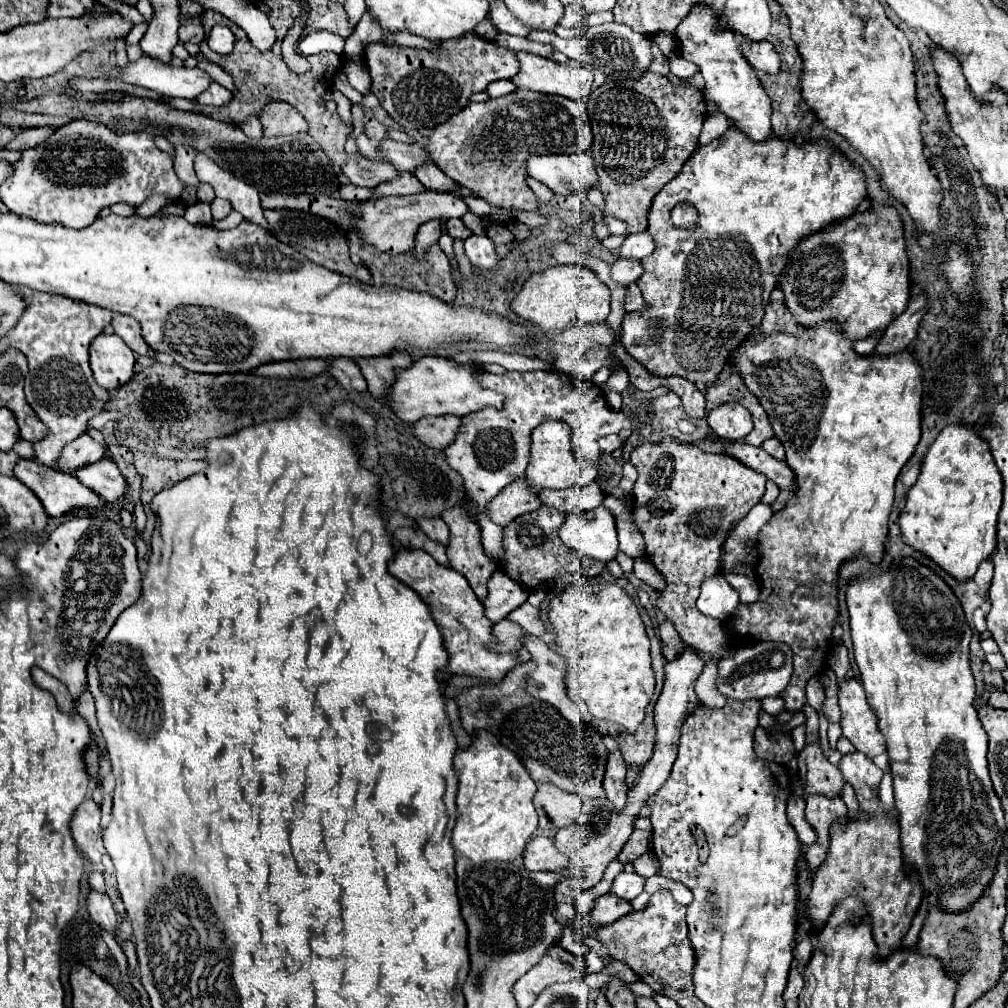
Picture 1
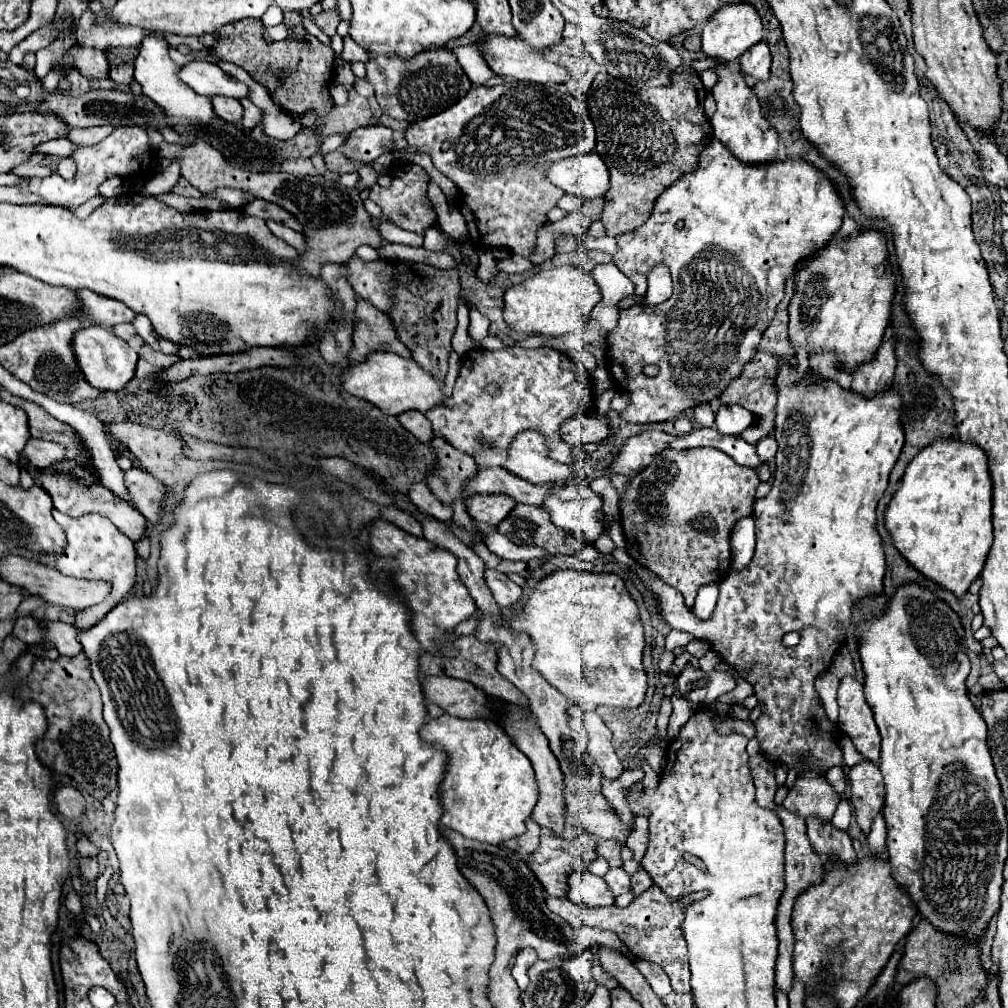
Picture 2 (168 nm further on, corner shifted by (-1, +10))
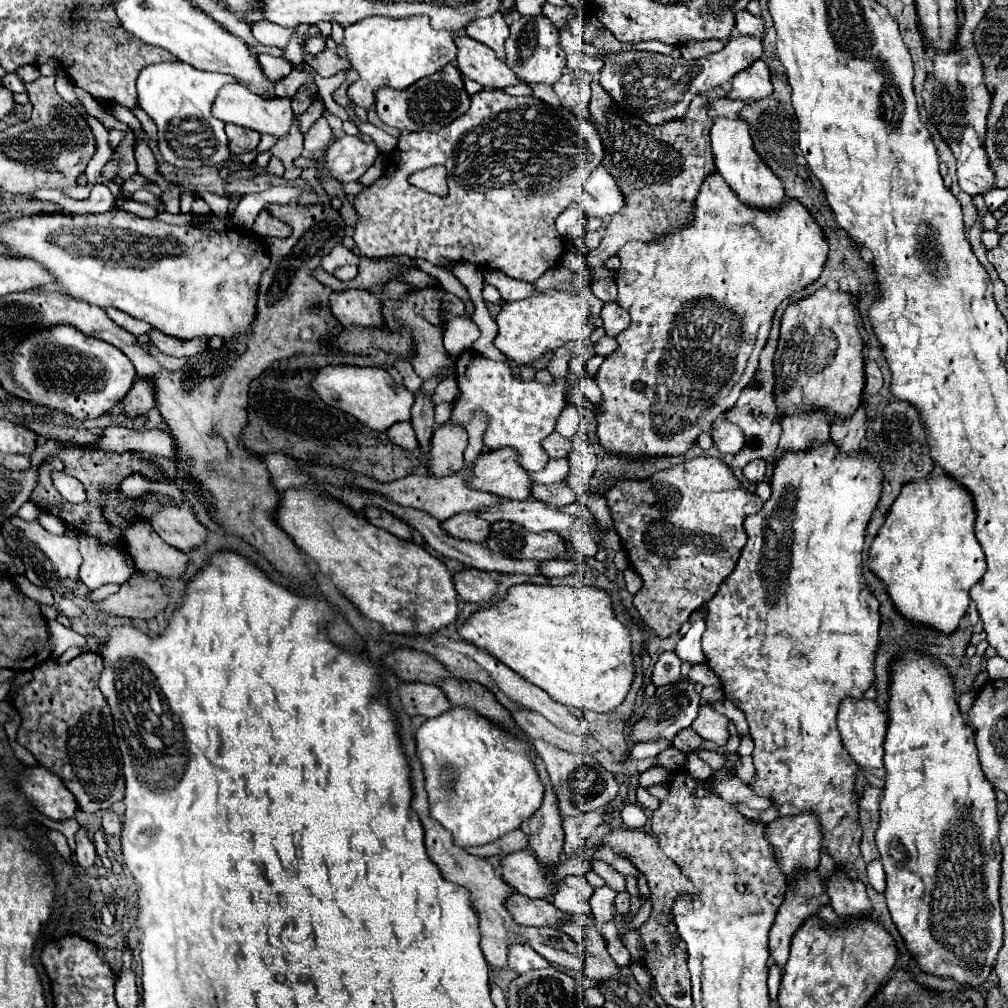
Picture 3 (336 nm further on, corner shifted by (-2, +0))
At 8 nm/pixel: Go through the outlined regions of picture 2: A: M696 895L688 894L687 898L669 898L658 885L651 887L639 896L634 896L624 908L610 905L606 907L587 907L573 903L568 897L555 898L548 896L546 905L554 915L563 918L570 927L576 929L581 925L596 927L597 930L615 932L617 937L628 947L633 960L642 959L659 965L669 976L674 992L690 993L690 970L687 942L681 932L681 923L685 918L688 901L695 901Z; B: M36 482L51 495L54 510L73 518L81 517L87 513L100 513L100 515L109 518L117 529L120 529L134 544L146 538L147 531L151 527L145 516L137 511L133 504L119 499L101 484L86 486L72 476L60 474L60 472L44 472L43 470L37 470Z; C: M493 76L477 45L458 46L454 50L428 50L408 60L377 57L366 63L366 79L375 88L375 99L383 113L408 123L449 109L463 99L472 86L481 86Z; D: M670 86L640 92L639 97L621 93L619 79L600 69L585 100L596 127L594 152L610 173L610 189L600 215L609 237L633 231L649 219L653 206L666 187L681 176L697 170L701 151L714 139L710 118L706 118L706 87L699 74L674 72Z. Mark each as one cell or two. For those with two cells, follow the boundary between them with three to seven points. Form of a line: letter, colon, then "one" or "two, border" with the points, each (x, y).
A: one
B: one
C: two, border (454, 50), (453, 54), (456, 60), (472, 85)
D: one

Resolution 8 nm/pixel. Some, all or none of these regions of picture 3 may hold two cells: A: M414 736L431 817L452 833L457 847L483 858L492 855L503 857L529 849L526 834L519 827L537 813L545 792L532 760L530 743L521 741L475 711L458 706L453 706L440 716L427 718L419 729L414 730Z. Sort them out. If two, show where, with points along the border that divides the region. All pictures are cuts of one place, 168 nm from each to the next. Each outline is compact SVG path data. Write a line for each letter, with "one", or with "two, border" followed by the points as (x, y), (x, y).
A: two, border (519, 828), (507, 832), (488, 843), (470, 846), (465, 849)

